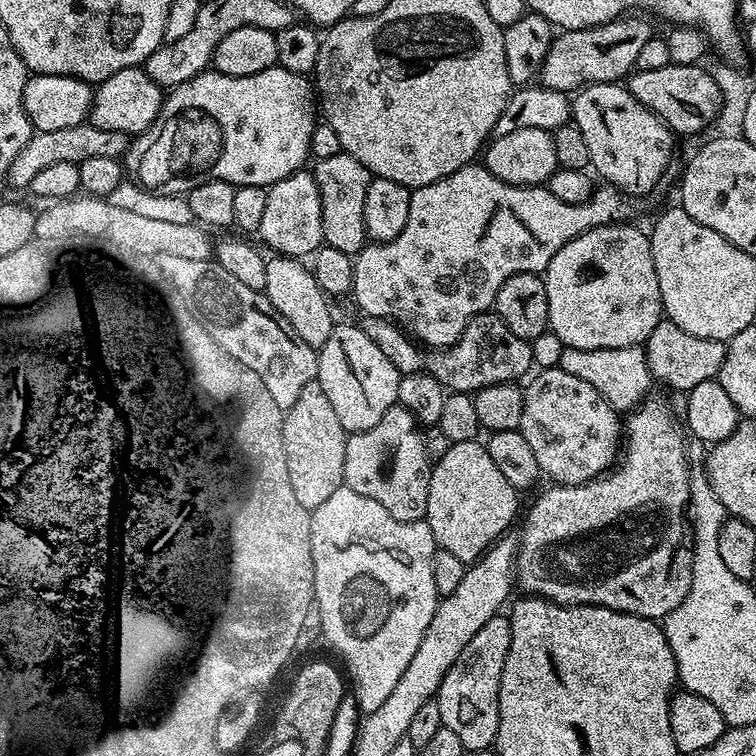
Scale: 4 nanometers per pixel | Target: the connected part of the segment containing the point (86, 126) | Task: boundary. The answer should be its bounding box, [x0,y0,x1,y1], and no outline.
[8,122,130,189]

